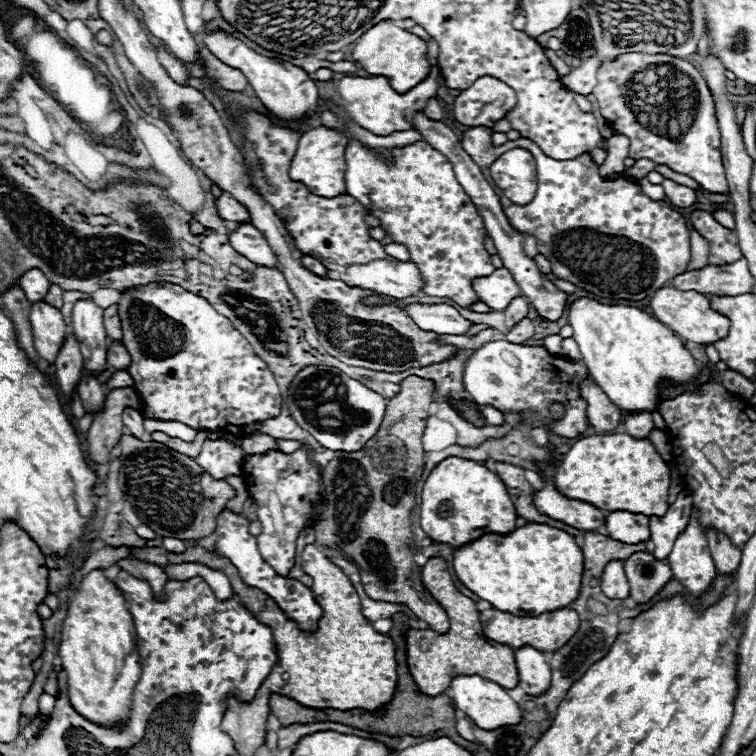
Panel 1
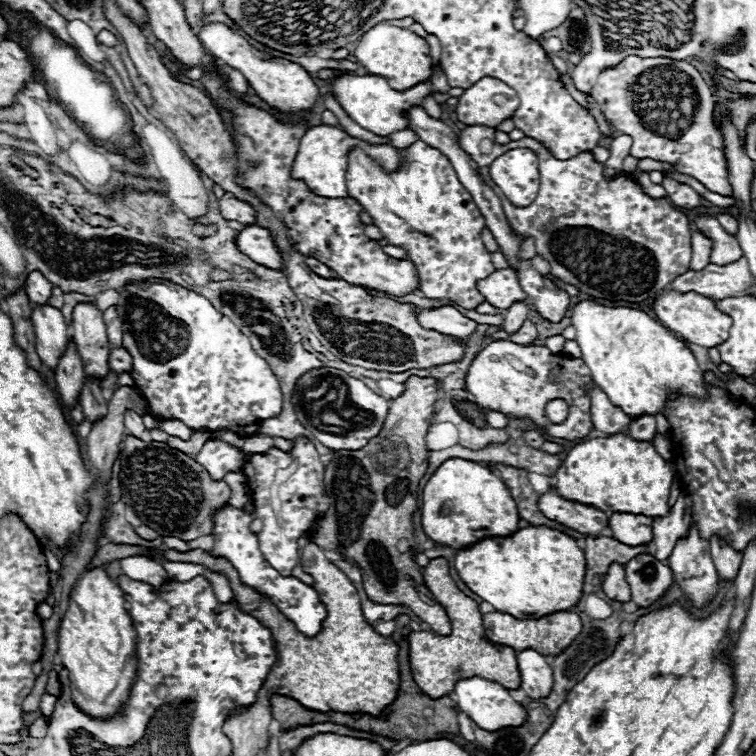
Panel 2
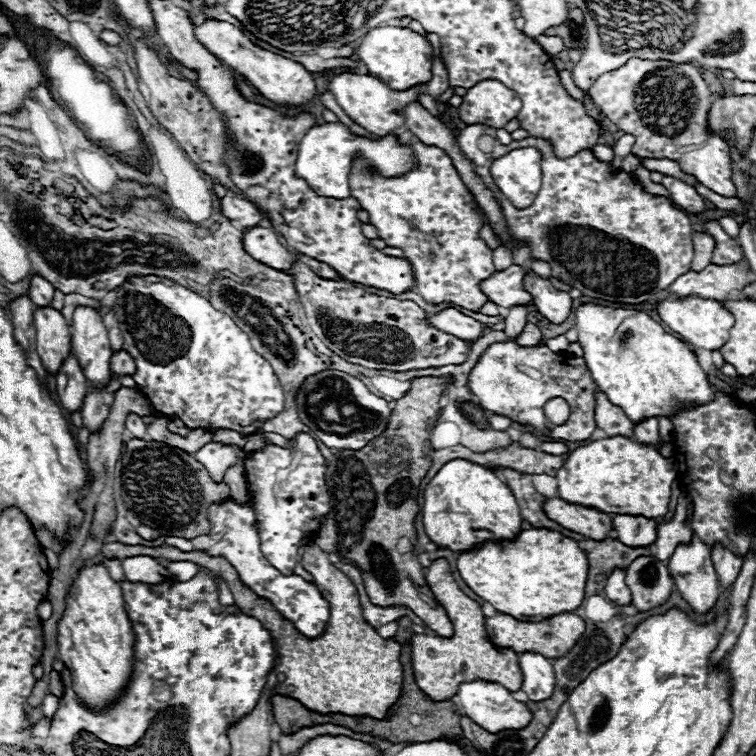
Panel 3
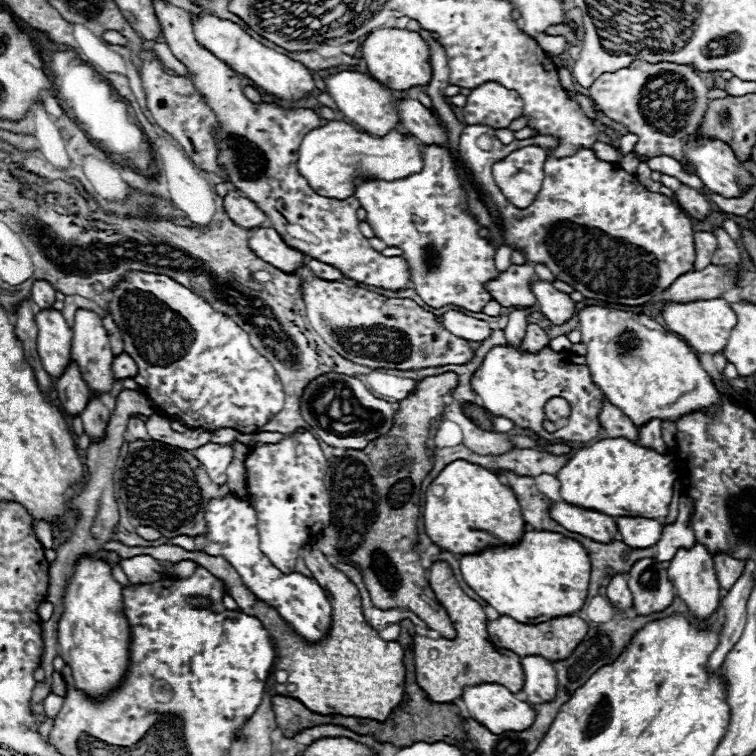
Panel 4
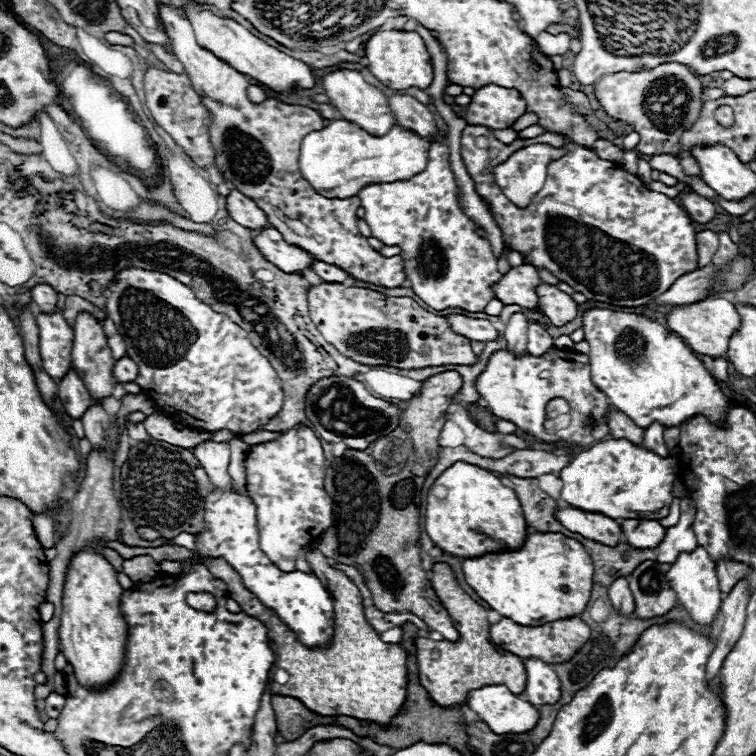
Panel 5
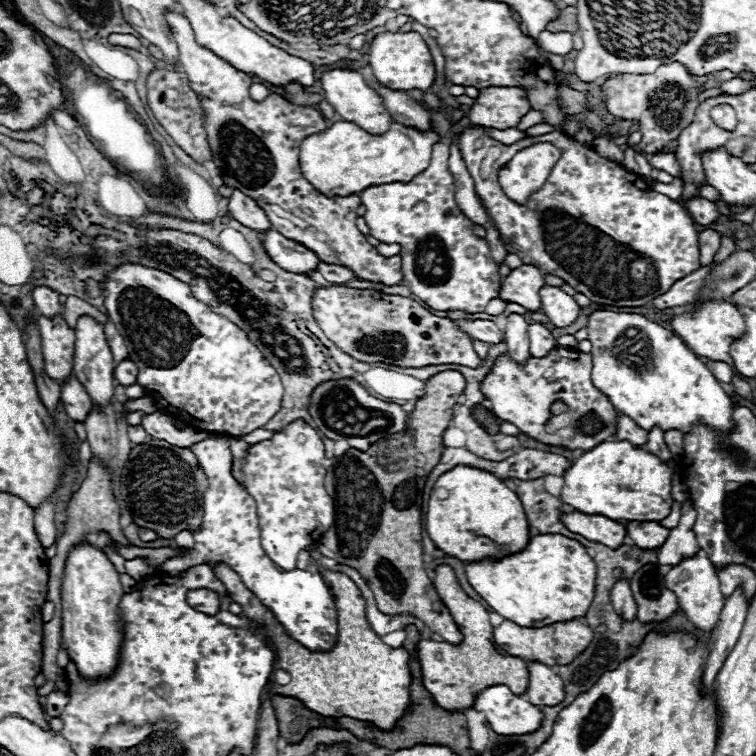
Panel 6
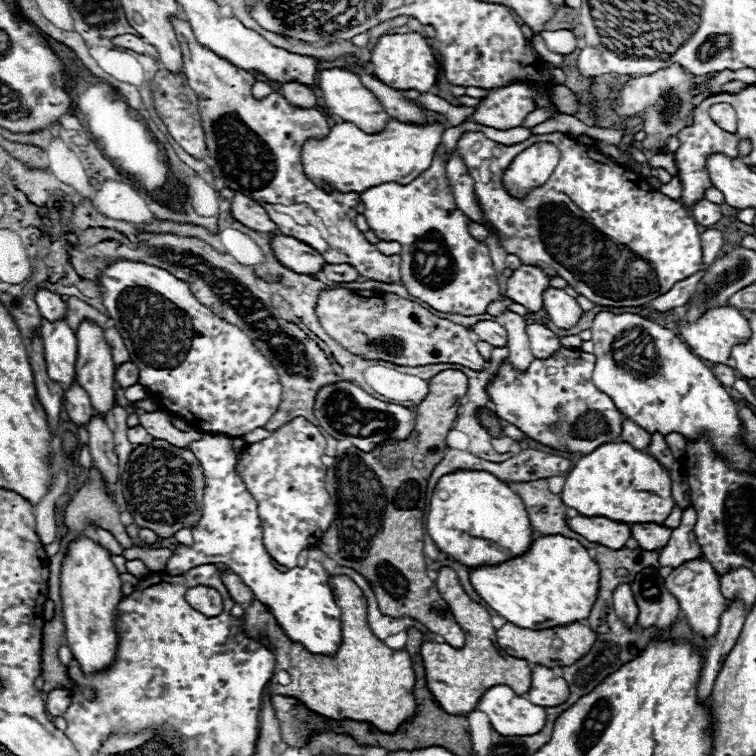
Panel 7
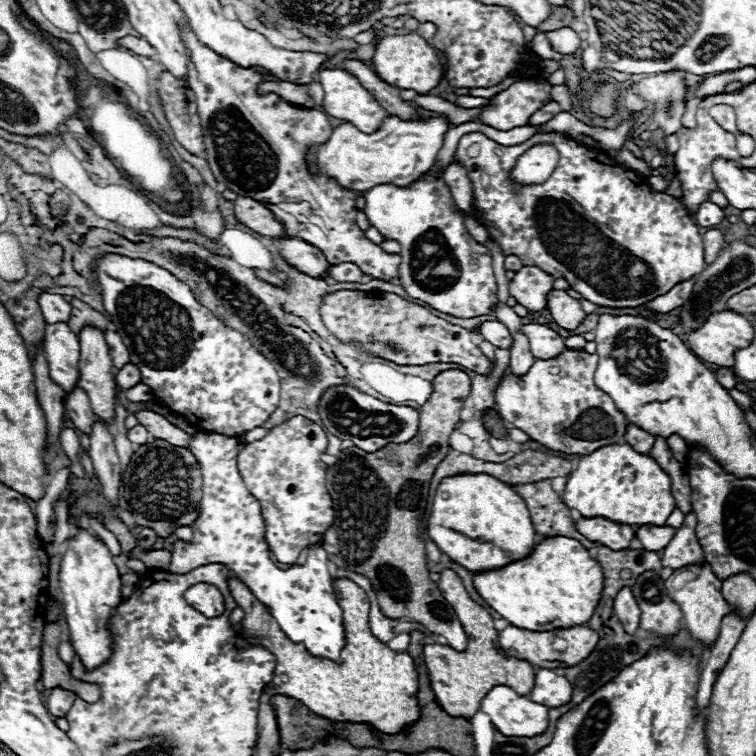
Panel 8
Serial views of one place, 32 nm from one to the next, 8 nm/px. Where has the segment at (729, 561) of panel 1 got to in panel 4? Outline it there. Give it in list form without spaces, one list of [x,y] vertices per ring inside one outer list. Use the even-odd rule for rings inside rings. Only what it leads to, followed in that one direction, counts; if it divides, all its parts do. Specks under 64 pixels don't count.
[[[716,552],[714,554],[714,566],[716,566],[716,576],[718,582],[724,590],[730,590],[736,578],[740,578],[744,570],[744,562],[732,558],[728,552]]]

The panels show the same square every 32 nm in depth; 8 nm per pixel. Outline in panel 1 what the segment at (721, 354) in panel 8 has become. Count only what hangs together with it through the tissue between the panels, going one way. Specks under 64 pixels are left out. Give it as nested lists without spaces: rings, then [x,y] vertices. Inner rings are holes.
[[[666,284],[652,294],[650,308],[652,308],[652,314],[660,322],[668,324],[682,340],[692,340],[694,344],[714,344],[716,340],[724,338],[730,328],[730,320],[726,316],[722,316],[720,312],[712,310],[706,296],[702,296],[694,290],[686,290],[686,292],[678,290],[672,284]]]

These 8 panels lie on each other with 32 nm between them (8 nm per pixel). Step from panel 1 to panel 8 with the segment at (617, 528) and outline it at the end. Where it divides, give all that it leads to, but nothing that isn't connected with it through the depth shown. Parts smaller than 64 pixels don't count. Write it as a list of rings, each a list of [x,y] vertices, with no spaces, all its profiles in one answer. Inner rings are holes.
[[[636,526],[636,540],[642,542],[646,550],[664,550],[664,546],[672,540],[674,528],[670,526]]]

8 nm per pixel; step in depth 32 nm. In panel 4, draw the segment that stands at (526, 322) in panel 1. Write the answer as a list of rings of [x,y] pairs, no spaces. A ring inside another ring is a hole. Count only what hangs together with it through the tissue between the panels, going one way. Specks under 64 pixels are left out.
[[[528,324],[526,326],[526,334],[524,334],[524,340],[522,340],[522,346],[526,348],[526,350],[542,350],[544,346],[548,346],[548,336],[546,336],[546,332],[540,328],[540,326],[536,326],[536,324]]]

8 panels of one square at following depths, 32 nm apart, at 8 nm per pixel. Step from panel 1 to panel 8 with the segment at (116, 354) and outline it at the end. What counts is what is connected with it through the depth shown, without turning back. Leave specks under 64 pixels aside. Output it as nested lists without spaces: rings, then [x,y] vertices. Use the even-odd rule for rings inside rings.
[[[126,364],[116,372],[116,384],[122,390],[128,390],[140,382],[140,370],[134,364]]]

